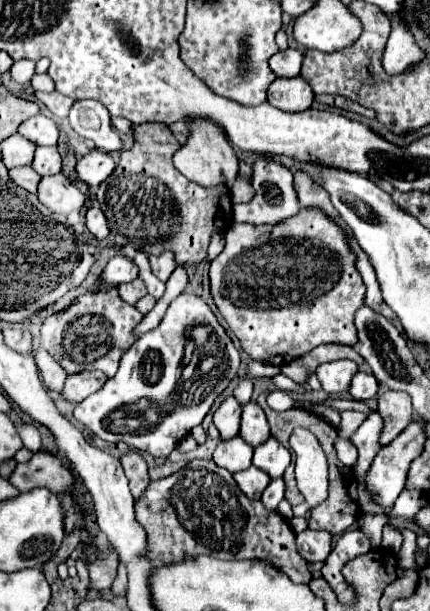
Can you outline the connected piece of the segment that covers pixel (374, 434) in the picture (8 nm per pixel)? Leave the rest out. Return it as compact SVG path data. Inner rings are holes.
M372 409L372 413L366 417L366 421L360 425L360 429L350 437L350 441L358 449L358 463L354 471L364 479L364 473L368 471L372 457L380 451L380 435L382 435L382 417L378 409Z

